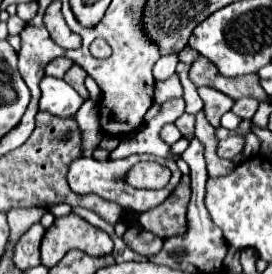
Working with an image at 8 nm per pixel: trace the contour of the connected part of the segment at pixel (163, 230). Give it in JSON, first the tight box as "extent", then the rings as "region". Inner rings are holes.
{"extent":[138,175,190,239],"region":[[[184,175],[178,189],[174,189],[174,197],[168,197],[162,205],[140,213],[138,223],[162,237],[168,239],[172,235],[184,235],[188,231],[188,201],[190,201],[190,175]]]}

